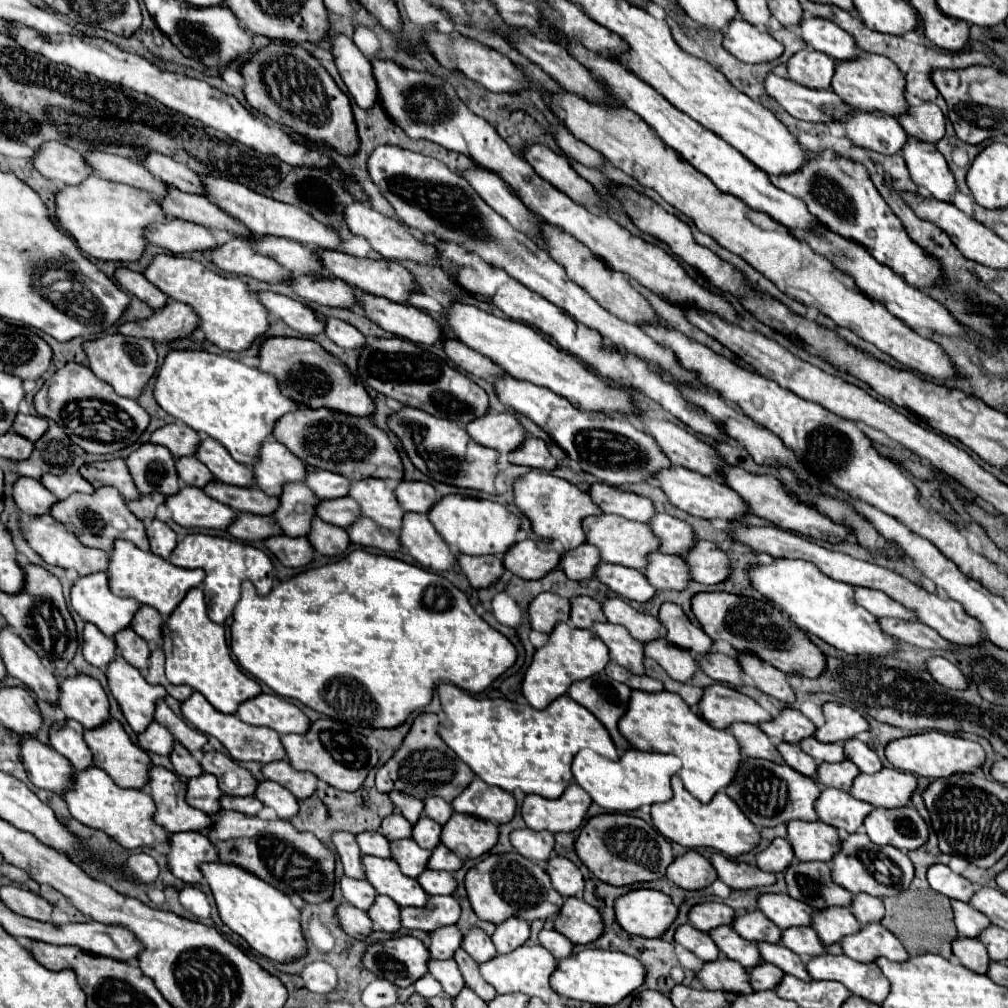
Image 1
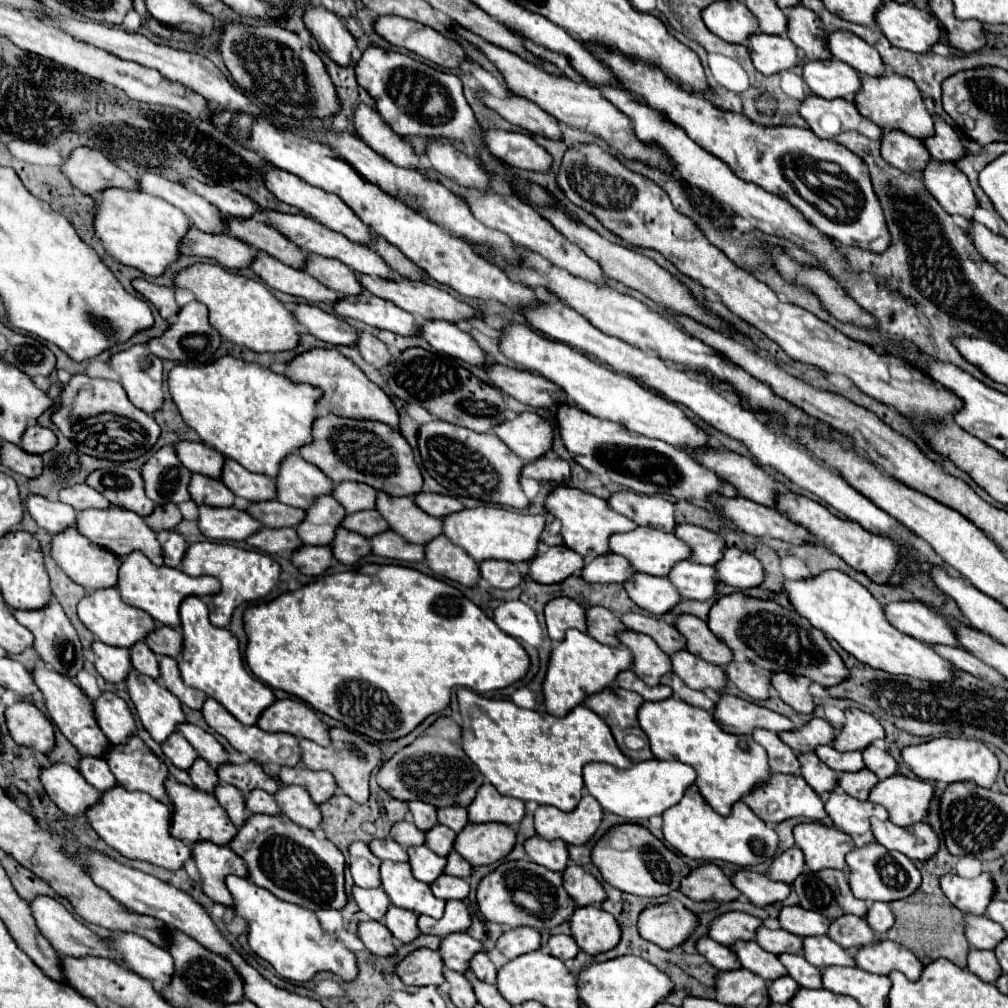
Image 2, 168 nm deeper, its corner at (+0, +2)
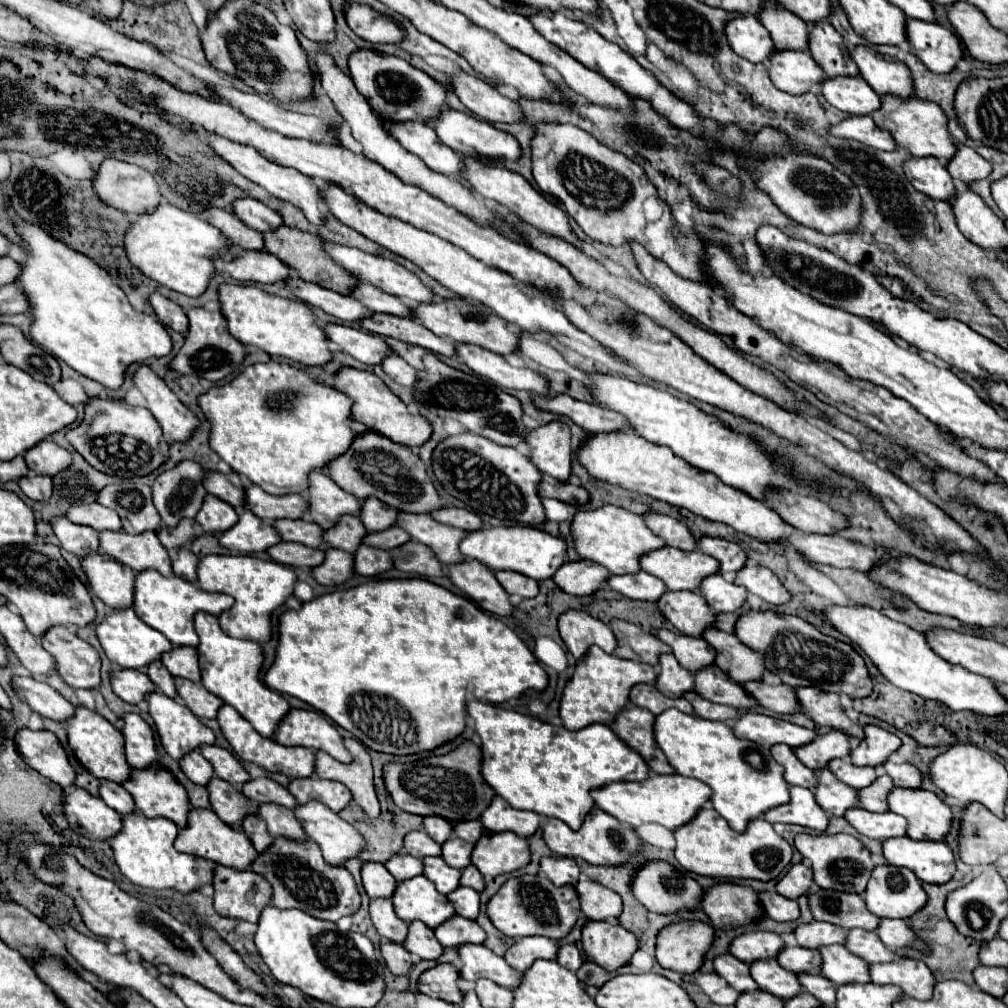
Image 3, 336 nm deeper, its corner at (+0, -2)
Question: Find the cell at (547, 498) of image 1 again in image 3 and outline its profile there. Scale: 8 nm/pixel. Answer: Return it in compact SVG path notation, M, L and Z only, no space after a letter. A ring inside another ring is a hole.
M605 505L595 511L579 511L571 525L575 537L575 549L583 559L595 561L607 567L615 575L633 575L641 571L639 559L651 551L665 547L665 541L657 537L645 523L645 519L627 509Z

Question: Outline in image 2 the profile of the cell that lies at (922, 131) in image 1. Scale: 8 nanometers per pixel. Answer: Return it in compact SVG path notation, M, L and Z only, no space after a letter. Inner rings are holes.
M939 115L935 117L935 135L925 137L923 145L925 145L925 149L929 149L929 153L935 161L955 161L965 153L955 129L951 125L947 125L945 119Z

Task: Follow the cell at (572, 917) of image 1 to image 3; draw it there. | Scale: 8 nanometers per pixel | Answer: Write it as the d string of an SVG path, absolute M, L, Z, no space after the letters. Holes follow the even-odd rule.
M589 921L583 927L583 949L597 965L607 971L615 971L631 961L633 953L639 949L639 943L637 937L621 925Z

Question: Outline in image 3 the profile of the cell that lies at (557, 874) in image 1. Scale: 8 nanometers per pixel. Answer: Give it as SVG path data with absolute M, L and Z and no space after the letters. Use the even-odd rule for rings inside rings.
M581 879L575 889L579 893L581 911L585 913L585 917L589 917L589 921L615 921L621 915L623 911L621 897L609 891L607 887L595 881Z

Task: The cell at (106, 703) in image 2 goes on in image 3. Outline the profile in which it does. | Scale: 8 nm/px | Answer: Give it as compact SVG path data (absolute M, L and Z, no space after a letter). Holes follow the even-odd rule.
M135 713L123 715L123 721L125 721L123 737L125 737L125 751L129 765L133 769L143 771L153 763L159 763L153 729Z

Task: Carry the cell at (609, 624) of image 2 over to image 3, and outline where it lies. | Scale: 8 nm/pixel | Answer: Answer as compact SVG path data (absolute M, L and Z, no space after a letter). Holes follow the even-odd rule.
M613 621L611 629L617 637L617 651L615 655L621 659L631 659L647 665L657 665L659 655L671 653L663 641L659 641L655 635L643 631L641 627L627 623L627 621Z

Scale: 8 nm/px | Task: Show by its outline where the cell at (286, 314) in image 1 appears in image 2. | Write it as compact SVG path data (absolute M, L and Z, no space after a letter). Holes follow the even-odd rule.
M299 303L295 309L291 309L297 323L303 325L313 337L331 343L331 345L355 345L357 333L353 327L347 325L347 321L337 319L335 315L319 309L317 305Z

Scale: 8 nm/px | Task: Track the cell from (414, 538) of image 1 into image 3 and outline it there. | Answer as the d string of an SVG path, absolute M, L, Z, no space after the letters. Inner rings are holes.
M467 559L465 563L449 565L447 577L463 593L467 593L481 609L501 617L513 615L515 607L511 605L507 591L499 585L499 581L495 579L495 573L481 561Z

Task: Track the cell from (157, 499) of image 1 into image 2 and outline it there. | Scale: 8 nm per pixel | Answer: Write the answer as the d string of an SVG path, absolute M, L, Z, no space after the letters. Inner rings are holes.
M169 501L167 509L161 507L161 505L157 505L155 511L151 515L143 517L143 519L145 519L147 527L151 527L153 531L157 531L157 529L173 529L181 521L181 513L179 513L177 505Z

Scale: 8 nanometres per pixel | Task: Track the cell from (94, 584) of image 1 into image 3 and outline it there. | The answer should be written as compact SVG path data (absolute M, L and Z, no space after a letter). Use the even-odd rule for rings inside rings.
M133 609L113 611L103 623L97 625L97 637L99 637L101 647L103 647L105 655L109 657L109 661L119 665L121 669L145 669L149 663L161 659L163 653L173 649L173 643L163 633L159 633L157 629L143 623L135 615Z

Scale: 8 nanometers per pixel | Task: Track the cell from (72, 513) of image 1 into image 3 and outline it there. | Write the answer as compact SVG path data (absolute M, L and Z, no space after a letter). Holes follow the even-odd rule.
M105 531L105 533L99 533L99 541L101 541L103 553L121 561L123 565L131 567L137 573L145 569L155 569L165 577L173 575L167 549L159 543L155 533L143 533L133 537L125 531L123 533Z

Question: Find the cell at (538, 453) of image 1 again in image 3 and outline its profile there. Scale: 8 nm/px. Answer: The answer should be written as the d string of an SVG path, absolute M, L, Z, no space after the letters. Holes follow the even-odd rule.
M541 481L539 493L541 493L541 497L557 499L557 501L563 501L569 505L585 505L589 501L589 493L583 487L575 487L571 483L561 483L559 487L555 487L547 481Z

